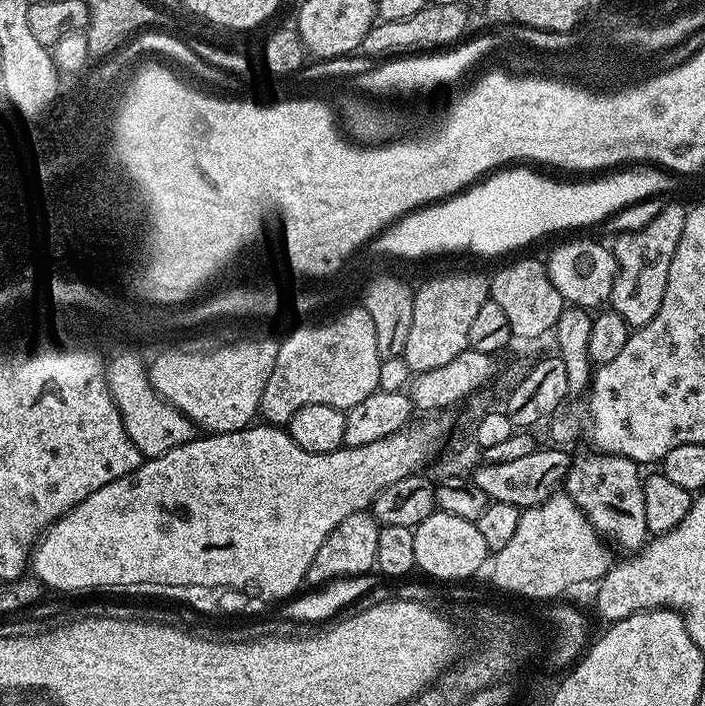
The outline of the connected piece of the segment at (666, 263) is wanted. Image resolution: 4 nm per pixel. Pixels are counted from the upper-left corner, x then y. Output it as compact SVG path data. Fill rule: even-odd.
M668 204L641 228L624 232L616 241L611 241L610 247L616 259L616 281L610 308L628 323L629 329L646 326L646 322L658 314L658 306L662 306L662 294L666 294L666 282L670 278L670 262L674 258L674 250L678 250L678 241L682 239L687 213L685 205Z

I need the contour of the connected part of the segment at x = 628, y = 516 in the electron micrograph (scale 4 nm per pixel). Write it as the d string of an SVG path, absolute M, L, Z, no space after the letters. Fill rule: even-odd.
M588 450L585 456L580 456L571 461L568 465L568 476L562 485L563 491L573 500L586 514L586 518L597 532L609 545L617 544L620 548L632 548L628 550L639 550L644 547L649 539L650 533L646 526L646 508L642 503L642 468L625 456L615 456L609 452L597 452Z

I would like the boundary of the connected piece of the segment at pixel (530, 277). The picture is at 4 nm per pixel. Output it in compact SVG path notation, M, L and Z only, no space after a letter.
M543 259L516 260L490 276L490 298L506 313L513 337L519 340L536 340L555 329L558 318L564 313L566 302L558 294L558 286L550 282Z

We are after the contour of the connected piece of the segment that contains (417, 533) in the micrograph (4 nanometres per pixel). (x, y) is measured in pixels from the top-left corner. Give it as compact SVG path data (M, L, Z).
M435 511L430 514L414 530L414 562L419 571L426 575L433 576L436 580L468 580L480 567L487 565L490 560L490 553L482 534L474 520L458 518L455 514L446 514L442 511Z

